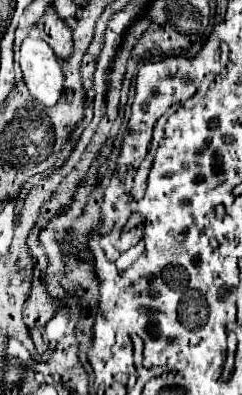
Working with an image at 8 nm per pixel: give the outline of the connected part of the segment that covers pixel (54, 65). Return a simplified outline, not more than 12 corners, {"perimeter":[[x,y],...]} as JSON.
{"perimeter":[[40,38],[20,48],[24,84],[46,108],[58,104],[64,70]]}

